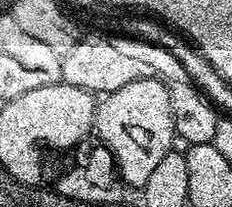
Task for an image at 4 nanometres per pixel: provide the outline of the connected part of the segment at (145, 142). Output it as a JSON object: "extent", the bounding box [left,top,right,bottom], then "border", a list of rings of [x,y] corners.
{"extent":[94,79,177,188],"border":[[[157,79],[130,81],[130,85],[122,85],[122,89],[114,89],[114,93],[103,96],[96,105],[94,131],[100,134],[101,141],[105,143],[101,144],[114,157],[119,178],[129,188],[144,188],[158,161],[173,150],[172,139],[177,138],[166,85]]]}

